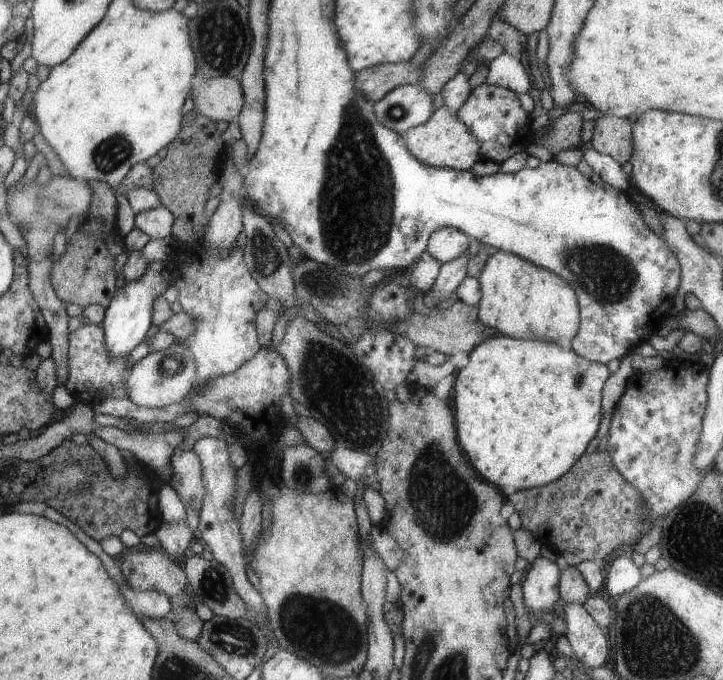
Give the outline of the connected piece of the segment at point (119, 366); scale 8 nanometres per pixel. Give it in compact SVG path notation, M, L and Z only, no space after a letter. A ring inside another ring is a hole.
M85 323L69 333L68 346L68 376L65 384L68 392L76 402L95 408L101 399L105 398L125 398L126 378L131 368L126 364L129 356L122 356L118 360L110 360L103 328L98 324Z

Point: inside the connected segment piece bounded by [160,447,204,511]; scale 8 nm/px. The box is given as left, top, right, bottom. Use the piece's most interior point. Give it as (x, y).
(187, 480)

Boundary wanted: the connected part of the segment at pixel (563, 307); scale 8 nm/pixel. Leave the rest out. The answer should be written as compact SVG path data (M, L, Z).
M498 249L487 258L482 272L478 276L482 298L478 307L478 318L482 324L498 330L502 335L524 340L541 340L559 342L560 339L572 340L579 332L581 321L580 306L575 290L570 288L566 280L556 276L547 268L536 266L519 255Z

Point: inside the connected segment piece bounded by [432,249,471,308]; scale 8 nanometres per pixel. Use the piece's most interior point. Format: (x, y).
(451, 274)

